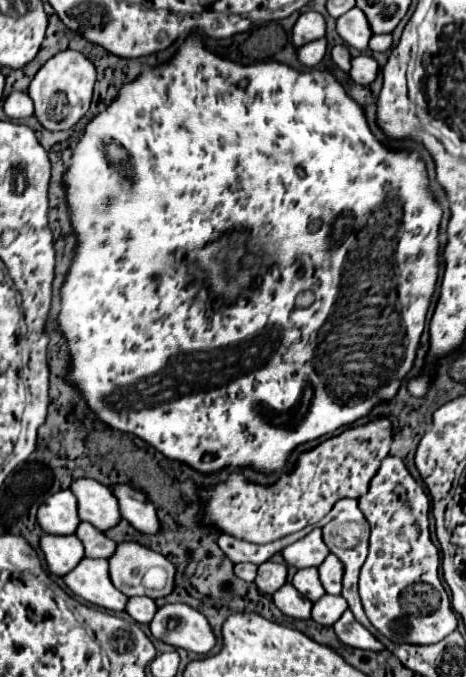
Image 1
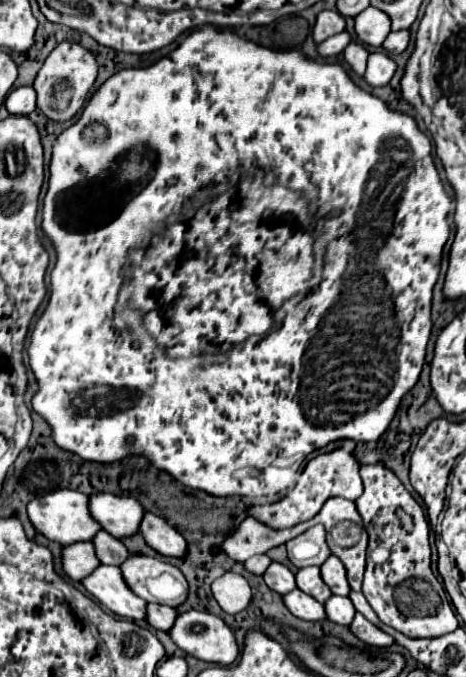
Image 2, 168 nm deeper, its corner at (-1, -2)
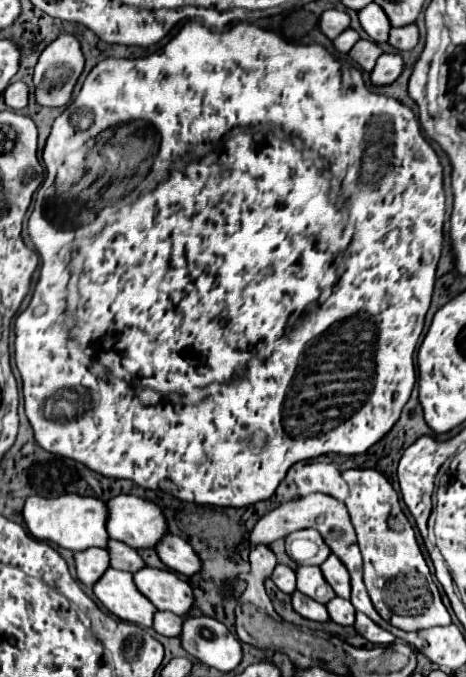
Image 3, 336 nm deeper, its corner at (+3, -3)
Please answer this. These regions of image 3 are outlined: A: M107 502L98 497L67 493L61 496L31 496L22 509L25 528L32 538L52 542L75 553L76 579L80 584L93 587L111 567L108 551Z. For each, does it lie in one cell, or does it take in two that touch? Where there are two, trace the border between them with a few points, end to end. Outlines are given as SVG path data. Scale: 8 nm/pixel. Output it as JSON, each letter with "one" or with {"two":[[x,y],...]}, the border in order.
{"A":{"two":[[107,549],[91,547],[75,553]]}}

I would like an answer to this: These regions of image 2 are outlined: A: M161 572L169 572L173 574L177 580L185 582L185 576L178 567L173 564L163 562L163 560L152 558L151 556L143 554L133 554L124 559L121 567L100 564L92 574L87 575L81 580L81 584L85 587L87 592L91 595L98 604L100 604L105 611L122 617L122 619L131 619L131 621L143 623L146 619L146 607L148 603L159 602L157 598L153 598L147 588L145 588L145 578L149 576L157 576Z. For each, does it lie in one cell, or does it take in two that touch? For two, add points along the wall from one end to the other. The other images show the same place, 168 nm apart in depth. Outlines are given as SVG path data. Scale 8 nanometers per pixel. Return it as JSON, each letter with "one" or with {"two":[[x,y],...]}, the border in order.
{"A":{"two":[[120,567],[120,574],[126,585],[147,603]]}}

